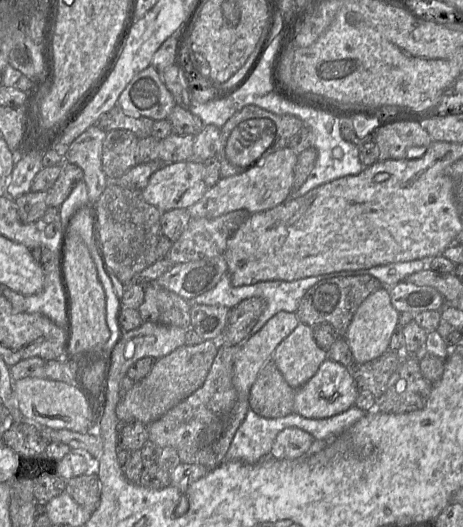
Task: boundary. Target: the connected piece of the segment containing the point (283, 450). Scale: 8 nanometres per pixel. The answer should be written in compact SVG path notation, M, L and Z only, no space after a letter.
M288 427L280 431L273 443L269 457L276 459L301 459L321 450L328 441L317 441L309 433Z

